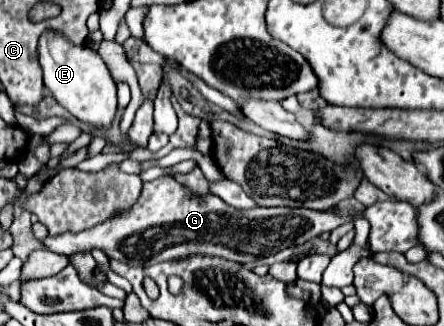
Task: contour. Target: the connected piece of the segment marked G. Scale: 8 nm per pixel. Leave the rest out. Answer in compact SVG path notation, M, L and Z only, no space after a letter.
M162 176L146 182L138 202L122 216L110 218L104 224L78 234L66 232L60 236L48 236L42 242L48 250L66 256L76 254L78 250L88 252L98 248L110 260L114 258L132 266L152 266L198 254L246 264L284 248L304 244L320 232L332 232L346 222L352 222L352 216L336 216L332 212L314 212L308 208L238 210L214 194L194 198L192 192L178 184L172 176Z

